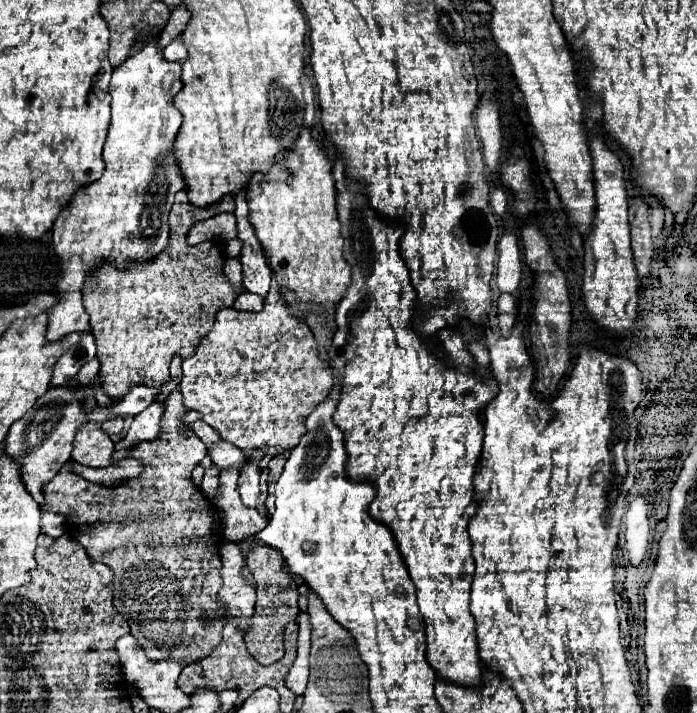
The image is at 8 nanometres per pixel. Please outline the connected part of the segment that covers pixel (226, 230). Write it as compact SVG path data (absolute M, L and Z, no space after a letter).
M223 212L208 220L196 222L188 232L188 244L195 246L205 240L215 238L235 238L235 215L234 213Z

